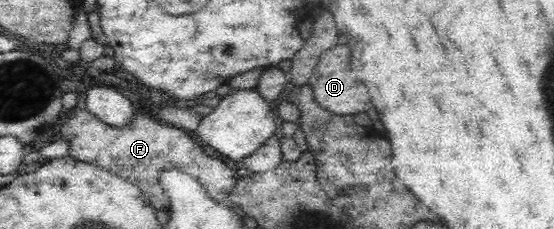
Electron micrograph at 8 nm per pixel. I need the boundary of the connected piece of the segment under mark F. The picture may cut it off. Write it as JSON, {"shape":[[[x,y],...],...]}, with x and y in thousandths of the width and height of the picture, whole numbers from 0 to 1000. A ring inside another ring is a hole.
{"shape":[[[139,480],[121,515],[121,533],[110,541],[106,594],[110,611],[121,611],[128,629],[128,686],[191,734],[206,764],[247,808],[280,921],[307,926],[303,852],[292,830],[285,786],[289,760],[305,734],[341,755],[348,782],[359,790],[363,817],[370,817],[381,869],[403,891],[431,777],[426,742],[410,729],[404,703],[374,677],[366,642],[356,633],[332,563],[292,546],[255,498],[227,555],[204,559],[182,533],[164,489]]]}

